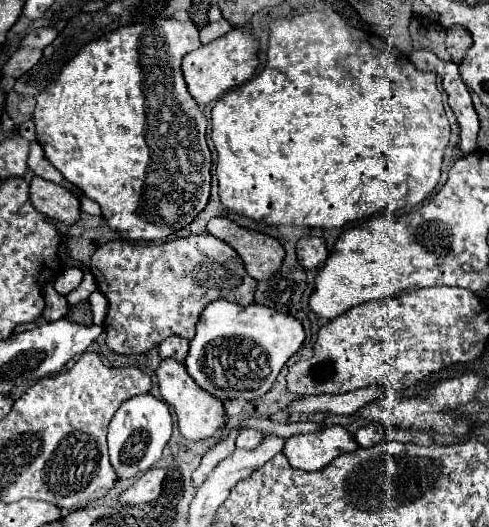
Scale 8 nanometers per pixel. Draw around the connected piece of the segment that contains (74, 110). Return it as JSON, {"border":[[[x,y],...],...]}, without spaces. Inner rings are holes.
{"border":[[[165,18],[165,20],[153,20],[153,22],[137,22],[137,24],[127,24],[121,26],[97,40],[91,40],[89,44],[85,44],[81,48],[81,52],[77,52],[77,56],[73,56],[69,60],[69,64],[65,64],[65,68],[61,70],[61,74],[57,76],[57,80],[45,90],[45,94],[37,96],[37,104],[35,104],[35,112],[33,112],[33,122],[35,122],[35,130],[37,130],[37,142],[43,146],[45,154],[49,156],[51,164],[77,188],[83,190],[83,194],[91,200],[95,200],[101,206],[101,214],[107,220],[111,230],[117,230],[121,234],[123,240],[129,242],[159,242],[159,240],[167,240],[169,236],[177,234],[179,230],[183,230],[185,226],[189,226],[197,214],[207,206],[209,202],[209,186],[211,186],[211,152],[207,148],[205,142],[205,128],[207,128],[207,120],[201,114],[197,102],[189,96],[187,92],[187,84],[183,80],[181,74],[181,58],[193,50],[197,50],[201,46],[199,42],[199,30],[191,20],[175,20],[175,18]]]}

